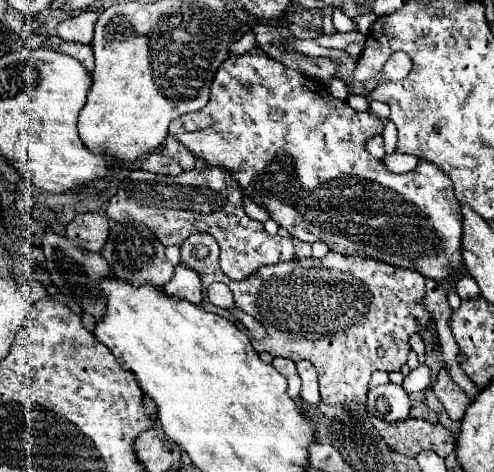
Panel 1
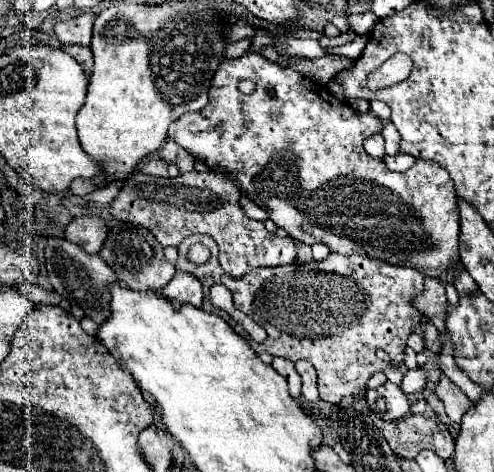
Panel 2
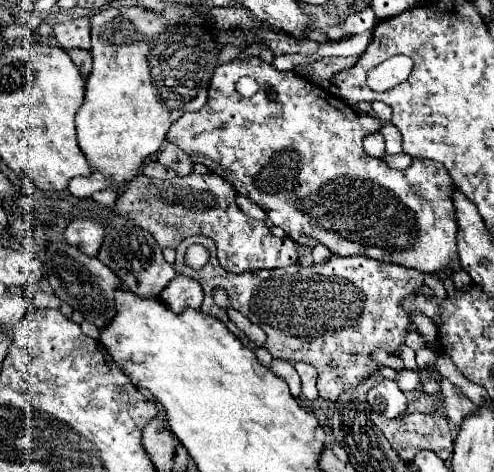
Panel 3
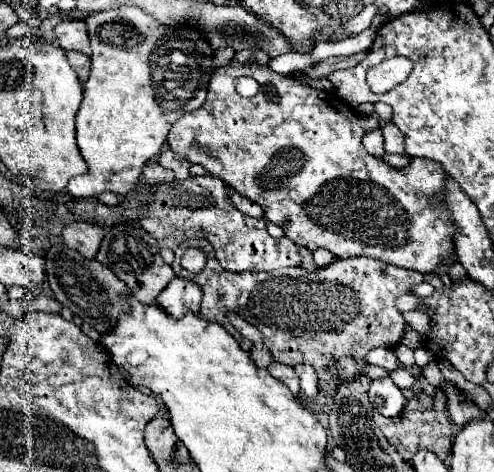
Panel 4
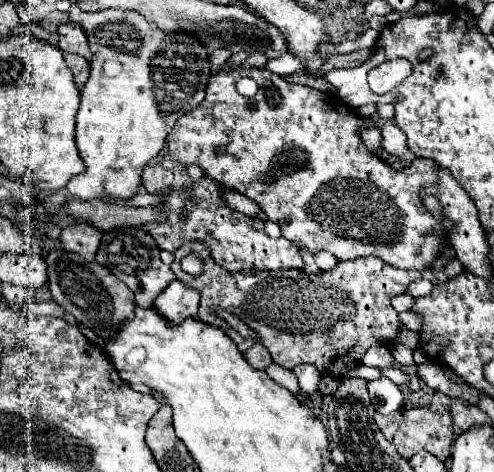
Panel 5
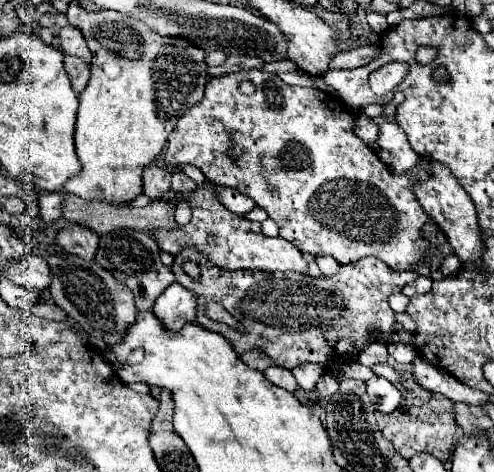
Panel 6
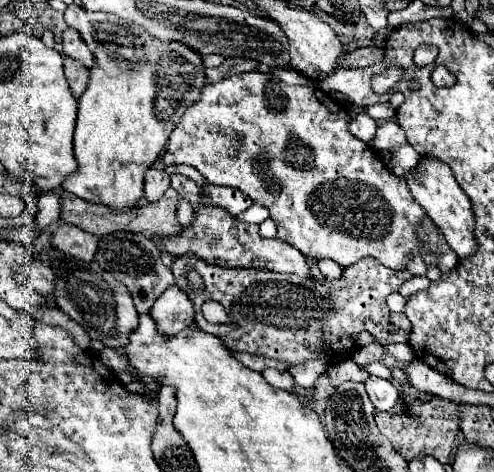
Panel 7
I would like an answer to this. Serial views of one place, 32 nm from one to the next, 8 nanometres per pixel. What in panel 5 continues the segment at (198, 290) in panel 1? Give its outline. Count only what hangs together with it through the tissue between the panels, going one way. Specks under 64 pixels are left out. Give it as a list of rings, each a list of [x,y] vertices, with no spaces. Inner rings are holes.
[[[174,280],[154,302],[156,312],[160,312],[170,324],[182,324],[182,320],[186,318],[196,318],[198,312],[198,302],[200,302],[200,294]]]

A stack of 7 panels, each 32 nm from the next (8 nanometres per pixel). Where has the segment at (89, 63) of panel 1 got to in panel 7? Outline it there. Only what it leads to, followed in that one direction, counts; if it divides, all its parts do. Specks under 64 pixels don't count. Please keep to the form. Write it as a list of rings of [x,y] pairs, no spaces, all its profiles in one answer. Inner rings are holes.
[[[64,58],[64,68],[66,68],[66,80],[70,84],[70,90],[74,94],[74,98],[78,100],[82,96],[82,92],[86,90],[88,84],[88,68],[84,68],[80,62],[72,60],[72,58]]]

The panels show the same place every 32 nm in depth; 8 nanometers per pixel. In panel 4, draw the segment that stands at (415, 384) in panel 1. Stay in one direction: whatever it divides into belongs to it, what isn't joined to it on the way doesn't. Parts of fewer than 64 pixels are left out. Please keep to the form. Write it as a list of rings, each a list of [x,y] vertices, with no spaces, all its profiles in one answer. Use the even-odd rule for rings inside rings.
[[[396,368],[396,370],[388,372],[388,376],[390,376],[390,378],[394,380],[394,384],[400,386],[402,390],[412,388],[412,384],[414,384],[414,376],[412,376],[408,370],[404,370],[404,368]]]

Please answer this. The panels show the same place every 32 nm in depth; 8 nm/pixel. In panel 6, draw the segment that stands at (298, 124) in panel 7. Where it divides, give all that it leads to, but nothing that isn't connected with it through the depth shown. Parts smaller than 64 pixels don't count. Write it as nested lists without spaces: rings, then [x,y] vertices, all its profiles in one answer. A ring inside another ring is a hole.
[[[248,70],[248,72],[236,72],[236,74],[228,74],[222,78],[212,78],[206,84],[204,90],[204,98],[202,102],[194,104],[190,110],[186,110],[184,116],[180,116],[178,124],[174,126],[172,134],[168,136],[168,148],[164,154],[164,162],[168,164],[192,164],[196,168],[200,168],[200,172],[206,176],[208,182],[218,184],[218,186],[230,186],[240,190],[242,194],[250,196],[260,208],[264,208],[268,212],[268,216],[278,224],[280,230],[280,238],[288,240],[290,244],[294,244],[300,252],[312,254],[312,256],[332,256],[338,264],[352,264],[364,256],[374,256],[378,260],[382,260],[384,264],[388,264],[394,270],[410,270],[412,264],[416,264],[418,260],[424,260],[430,252],[430,242],[424,240],[420,236],[424,224],[430,220],[430,216],[426,214],[426,210],[418,204],[418,200],[412,196],[412,184],[418,180],[424,180],[428,176],[428,162],[426,158],[422,158],[414,170],[406,172],[406,174],[394,174],[378,156],[374,150],[370,150],[354,132],[352,132],[352,124],[354,124],[354,116],[350,114],[350,110],[346,106],[342,106],[342,102],[338,98],[334,98],[328,92],[316,90],[316,88],[304,88],[304,86],[288,86],[284,84],[276,74],[268,74],[262,70]],[[242,82],[252,82],[254,84],[254,94],[246,96],[240,92],[240,84]]]

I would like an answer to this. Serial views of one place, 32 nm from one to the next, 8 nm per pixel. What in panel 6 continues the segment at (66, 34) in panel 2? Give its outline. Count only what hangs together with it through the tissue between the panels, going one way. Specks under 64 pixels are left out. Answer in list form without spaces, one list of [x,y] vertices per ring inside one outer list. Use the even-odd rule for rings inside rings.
[[[66,26],[60,30],[60,42],[62,42],[62,52],[82,58],[86,64],[92,64],[92,54],[86,46],[86,40],[82,32],[78,32],[74,26]]]

